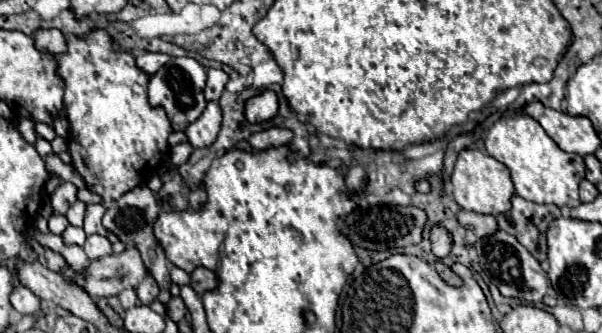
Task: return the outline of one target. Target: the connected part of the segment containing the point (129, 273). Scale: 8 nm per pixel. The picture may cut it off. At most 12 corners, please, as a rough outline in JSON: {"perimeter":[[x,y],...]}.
{"perimeter":[[136,247],[90,261],[72,281],[92,297],[118,295],[148,275]]}

